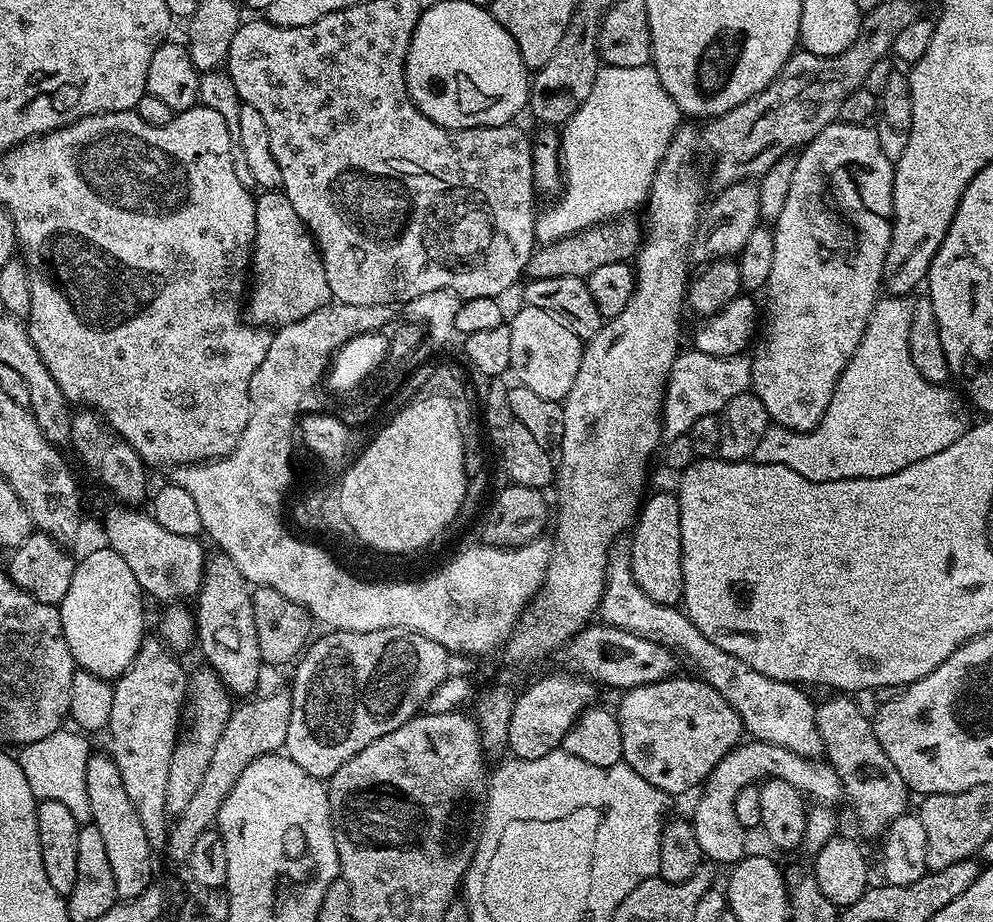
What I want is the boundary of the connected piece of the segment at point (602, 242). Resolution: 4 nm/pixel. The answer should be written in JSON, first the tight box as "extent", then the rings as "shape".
{"extent":[526,218,642,280],"shape":[[[620,218],[615,222],[595,224],[593,228],[587,228],[581,232],[575,232],[556,244],[545,244],[537,247],[528,262],[526,276],[528,280],[538,278],[562,278],[563,276],[590,275],[598,266],[631,261],[639,252],[642,243],[641,221],[636,218]]]}

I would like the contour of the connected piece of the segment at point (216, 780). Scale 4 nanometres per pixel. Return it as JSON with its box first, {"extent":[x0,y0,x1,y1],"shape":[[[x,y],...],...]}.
{"extent":[167,690,292,866],"shape":[[[279,690],[269,696],[257,695],[255,698],[245,699],[237,703],[232,709],[230,718],[226,722],[226,730],[222,730],[222,738],[214,746],[214,758],[210,758],[210,766],[206,766],[206,774],[202,774],[202,786],[198,786],[194,798],[190,798],[190,803],[182,814],[171,821],[168,830],[167,855],[172,855],[172,860],[180,866],[187,865],[190,858],[190,850],[194,848],[194,842],[202,838],[216,823],[216,816],[222,808],[222,802],[226,802],[226,794],[234,790],[234,782],[238,782],[238,774],[254,762],[254,758],[259,756],[270,756],[279,753],[286,742],[286,730],[290,730],[290,710],[292,709],[292,698],[287,691]]]}

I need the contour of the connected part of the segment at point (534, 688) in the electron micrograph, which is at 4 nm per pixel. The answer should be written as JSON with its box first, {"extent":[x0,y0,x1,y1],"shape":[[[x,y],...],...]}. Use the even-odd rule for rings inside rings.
{"extent":[507,670,597,760],"shape":[[[559,670],[553,676],[536,680],[521,696],[512,701],[510,730],[508,731],[507,751],[517,760],[542,758],[542,754],[557,751],[563,745],[566,734],[574,722],[593,703],[597,689],[583,676],[567,670]]]}

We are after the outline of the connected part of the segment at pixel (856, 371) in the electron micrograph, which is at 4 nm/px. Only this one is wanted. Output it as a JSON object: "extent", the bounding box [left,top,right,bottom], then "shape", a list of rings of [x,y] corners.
{"extent":[752,295,970,482],"shape":[[[881,295],[870,314],[862,342],[858,342],[858,350],[854,350],[846,370],[838,378],[822,422],[813,432],[768,427],[766,434],[762,434],[762,442],[758,442],[758,450],[754,450],[752,460],[758,464],[786,466],[794,470],[794,474],[802,474],[802,478],[826,482],[846,478],[882,478],[906,470],[906,466],[914,466],[914,462],[922,462],[922,458],[930,458],[930,454],[938,454],[938,450],[954,446],[970,426],[969,409],[965,397],[955,387],[926,382],[926,378],[918,374],[918,366],[914,366],[910,358],[910,322],[914,319],[915,305],[916,300],[911,295]]]}

